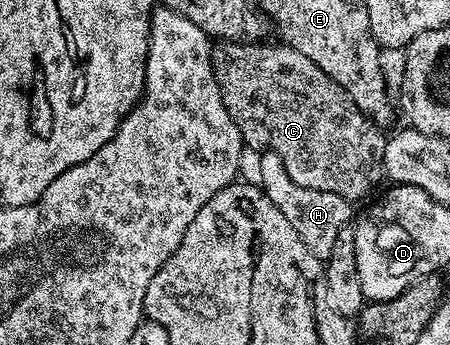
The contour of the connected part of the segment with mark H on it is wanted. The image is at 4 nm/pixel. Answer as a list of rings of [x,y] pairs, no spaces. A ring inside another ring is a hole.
[[[261,151],[259,173],[261,190],[277,206],[279,213],[283,213],[287,221],[291,221],[295,233],[303,237],[303,245],[307,245],[311,253],[315,253],[318,259],[324,261],[331,253],[331,245],[335,245],[335,237],[339,237],[339,229],[350,226],[354,218],[354,204],[339,196],[338,193],[320,192],[319,189],[297,185],[287,175],[283,161],[273,151]]]

